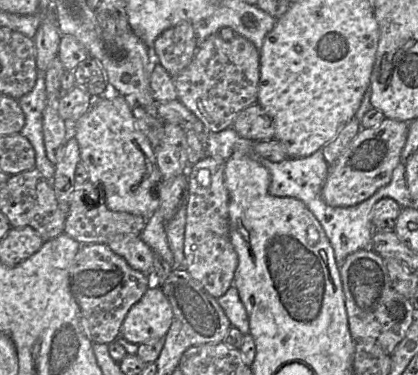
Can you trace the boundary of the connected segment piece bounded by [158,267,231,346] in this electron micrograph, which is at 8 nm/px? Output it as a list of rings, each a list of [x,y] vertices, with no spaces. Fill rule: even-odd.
[[[174,267],[164,283],[158,287],[170,303],[173,318],[182,323],[191,346],[217,344],[224,341],[231,328],[229,319],[217,299],[209,295],[184,267]]]

